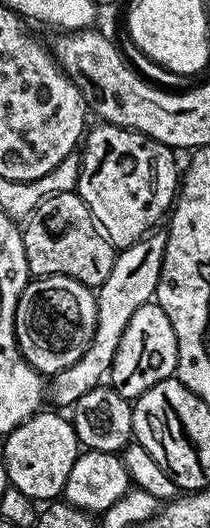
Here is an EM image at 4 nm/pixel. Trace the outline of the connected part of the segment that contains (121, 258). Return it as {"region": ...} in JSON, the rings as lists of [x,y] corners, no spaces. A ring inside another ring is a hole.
{"region":[[[155,230],[137,242],[133,242],[133,246],[122,249],[116,255],[113,270],[109,270],[109,278],[105,278],[103,285],[97,289],[95,298],[97,326],[87,355],[79,358],[77,362],[73,362],[73,366],[50,377],[49,400],[60,404],[60,406],[55,406],[60,409],[70,409],[81,398],[85,398],[85,394],[89,394],[89,390],[100,387],[108,379],[111,363],[117,354],[117,346],[121,342],[121,334],[125,334],[125,326],[129,326],[129,318],[133,318],[133,314],[137,310],[141,310],[141,306],[150,304],[155,299],[166,245],[166,231]]]}

